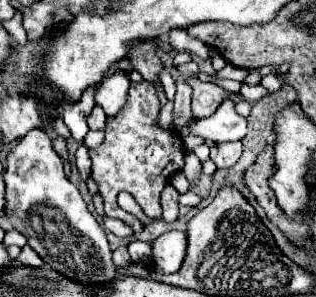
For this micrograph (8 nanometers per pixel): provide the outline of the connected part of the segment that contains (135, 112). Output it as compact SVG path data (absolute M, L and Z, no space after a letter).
M149 81L131 83L127 103L119 115L107 119L105 141L89 151L93 161L91 177L99 185L99 193L103 195L104 212L108 217L118 218L127 223L135 233L143 230L144 225L132 214L127 213L117 203L117 193L127 191L135 197L139 207L149 219L161 217L159 195L163 187L169 183L169 175L165 169L181 169L183 167L183 143L173 129L161 129L157 125L161 103L157 97L157 89Z

